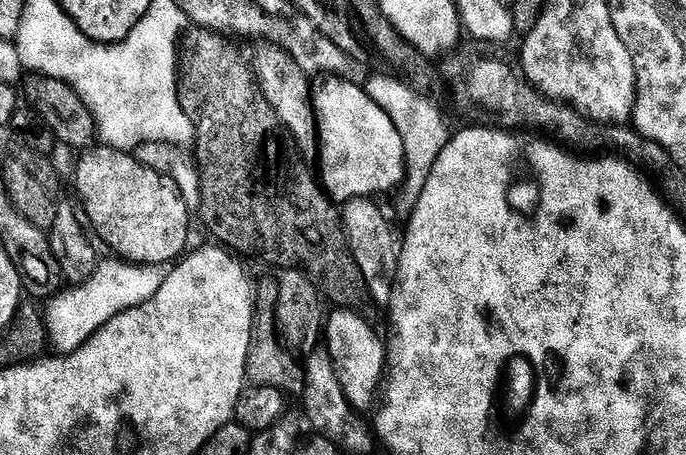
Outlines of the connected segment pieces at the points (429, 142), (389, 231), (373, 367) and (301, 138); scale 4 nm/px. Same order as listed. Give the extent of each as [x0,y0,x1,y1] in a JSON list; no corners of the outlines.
[[366,76,450,190],[343,198,401,305],[326,308,388,414],[257,40,321,162]]

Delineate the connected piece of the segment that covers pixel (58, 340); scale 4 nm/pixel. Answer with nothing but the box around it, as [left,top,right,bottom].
[45,258,166,353]

